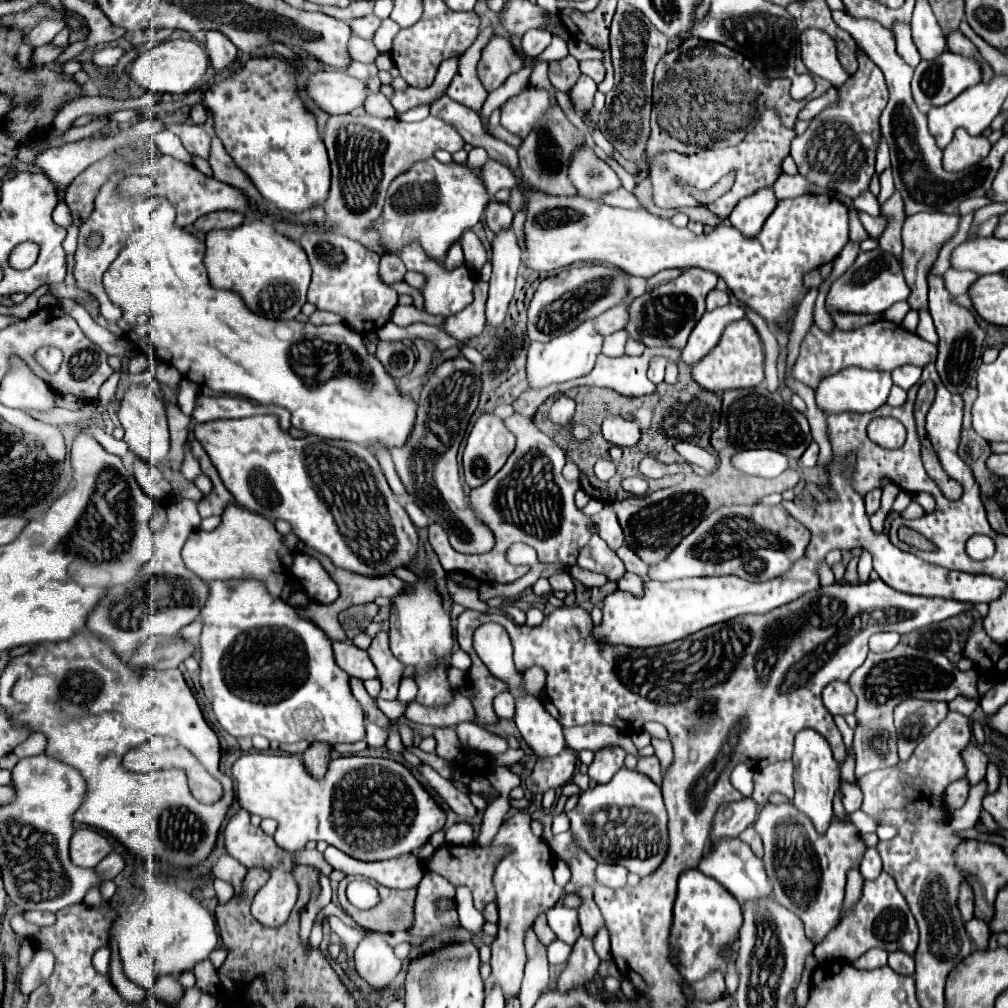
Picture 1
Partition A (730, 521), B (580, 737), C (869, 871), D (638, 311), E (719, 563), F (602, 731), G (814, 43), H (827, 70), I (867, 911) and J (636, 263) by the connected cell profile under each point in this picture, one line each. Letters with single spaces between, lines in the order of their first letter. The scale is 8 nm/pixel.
A E
B F
C
D
G H
I
J

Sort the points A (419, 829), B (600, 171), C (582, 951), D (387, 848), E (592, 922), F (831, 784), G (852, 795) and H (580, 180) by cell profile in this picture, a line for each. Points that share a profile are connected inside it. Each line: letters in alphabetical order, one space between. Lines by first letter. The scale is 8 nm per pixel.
A D
B H
C
E
F
G

